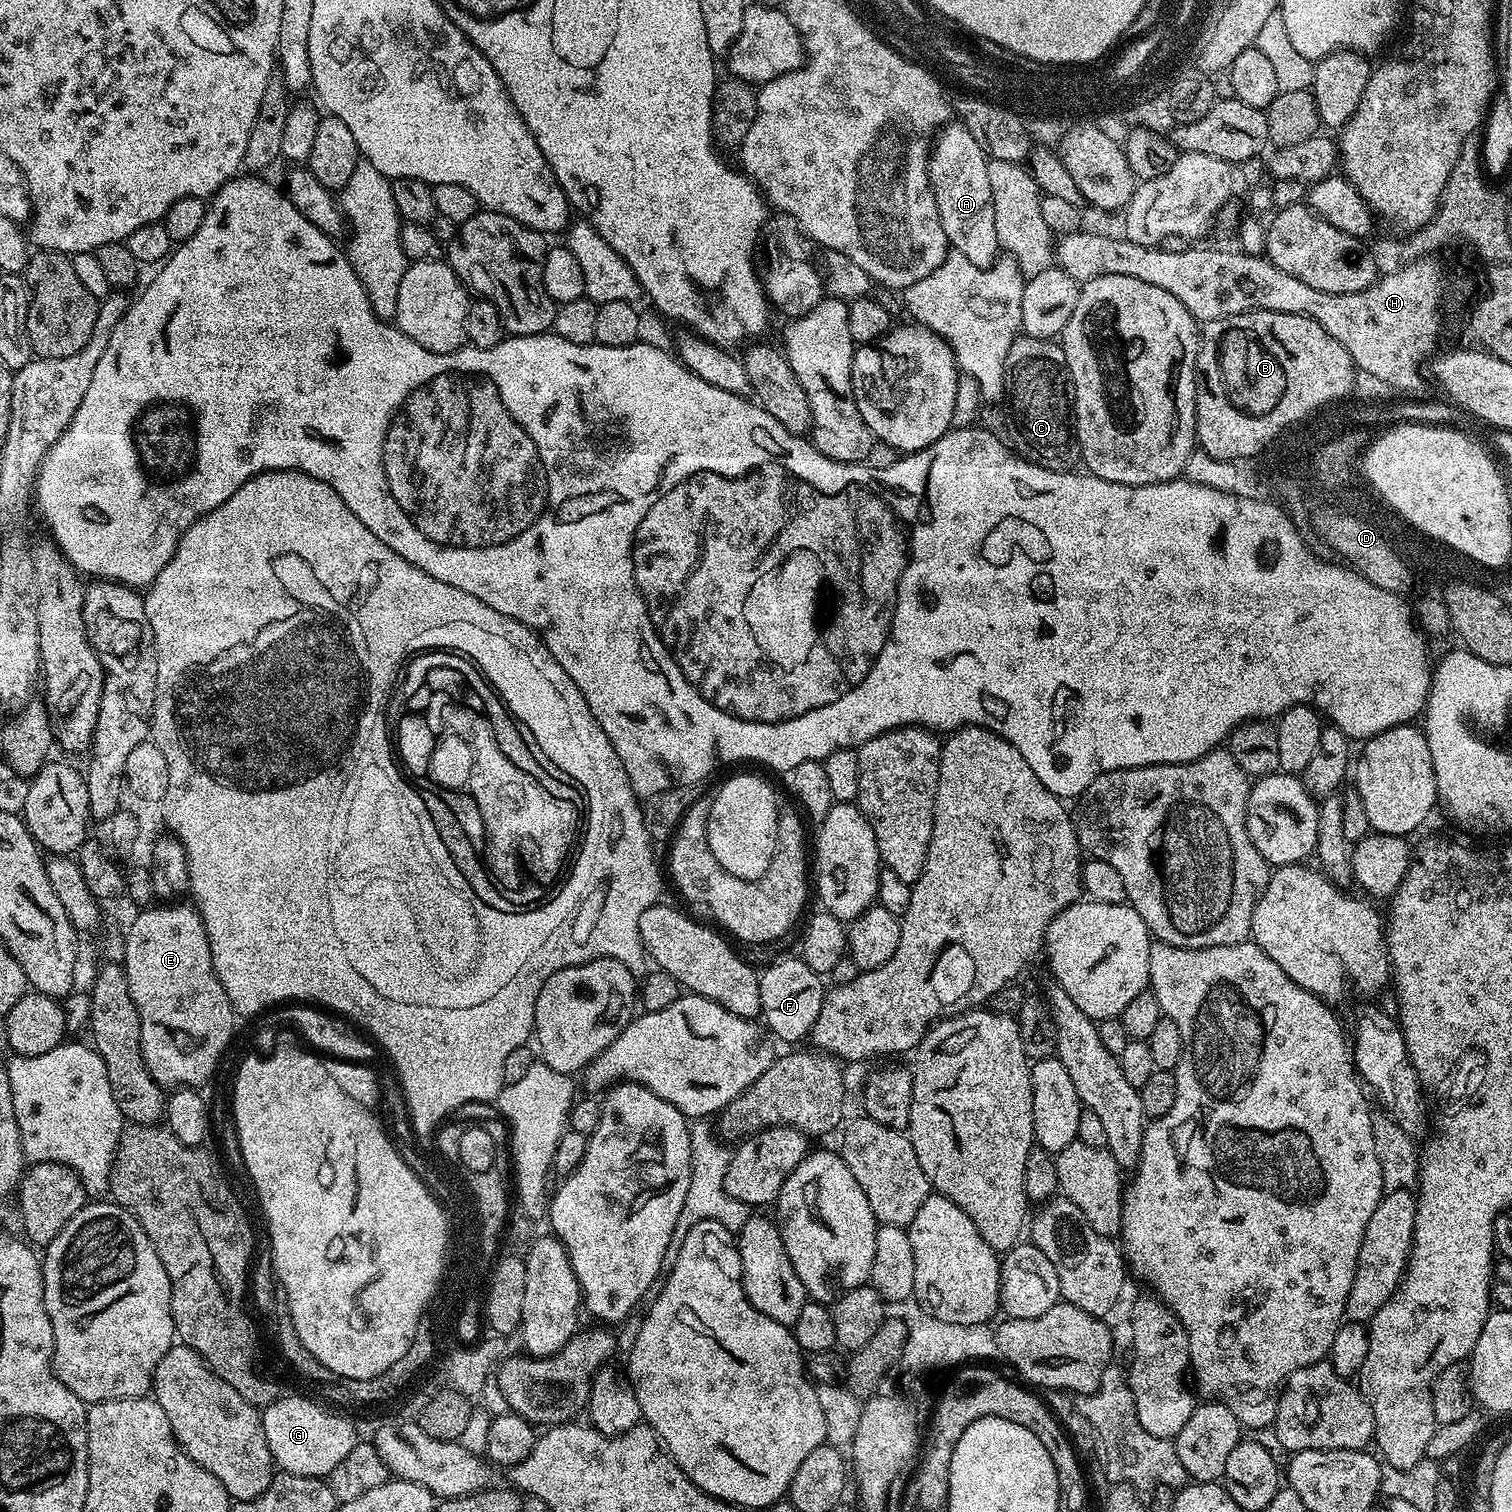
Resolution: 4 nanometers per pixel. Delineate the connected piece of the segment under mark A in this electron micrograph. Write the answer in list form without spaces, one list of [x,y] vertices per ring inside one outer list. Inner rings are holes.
[[[952,120],[937,131],[934,151],[929,157],[928,177],[938,204],[942,230],[949,245],[968,258],[974,266],[991,268],[998,258],[992,188],[988,178],[989,157],[964,124]]]

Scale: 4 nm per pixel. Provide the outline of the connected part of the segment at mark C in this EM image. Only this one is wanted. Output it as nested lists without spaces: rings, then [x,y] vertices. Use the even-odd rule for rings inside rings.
[[[1019,335],[1006,354],[1004,400],[1008,404],[1008,436],[1006,440],[1017,454],[1046,470],[1073,471],[1081,463],[1080,446],[1074,439],[1074,397],[1072,377],[1068,374],[1066,354],[1055,339],[1043,340]]]

